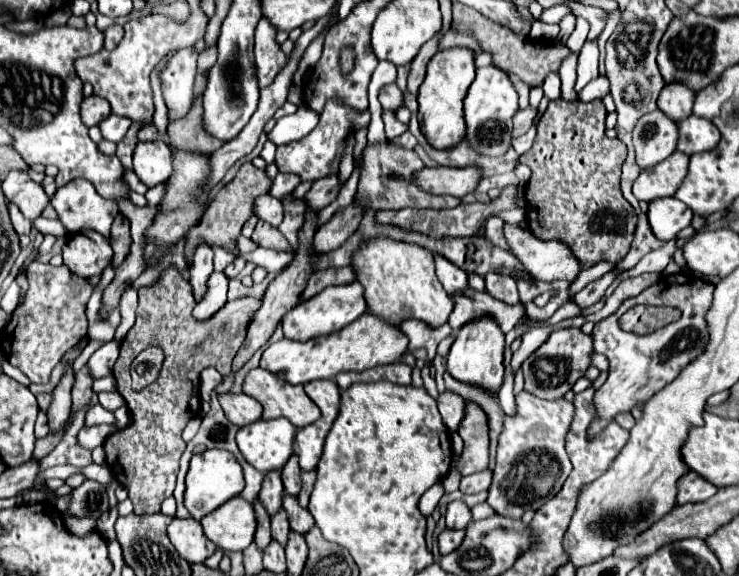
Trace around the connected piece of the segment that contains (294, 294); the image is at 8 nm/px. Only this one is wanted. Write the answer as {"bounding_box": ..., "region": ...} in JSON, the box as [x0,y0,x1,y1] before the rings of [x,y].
{"bounding_box":[232,214,316,372],"region":[[[306,214],[306,224],[304,224],[304,228],[300,230],[300,250],[296,252],[294,262],[290,264],[290,268],[286,268],[280,276],[276,276],[276,280],[268,286],[268,290],[266,290],[266,294],[264,294],[264,302],[262,302],[260,310],[256,312],[256,316],[254,316],[250,328],[248,328],[248,336],[246,336],[246,340],[244,340],[244,344],[240,346],[240,350],[236,352],[234,360],[232,360],[232,372],[238,372],[238,370],[254,356],[254,352],[256,352],[258,348],[262,348],[262,346],[270,340],[272,332],[276,330],[276,326],[280,324],[280,320],[284,318],[284,314],[290,312],[294,306],[298,306],[300,296],[302,296],[302,292],[304,292],[304,288],[306,288],[306,282],[308,282],[308,278],[310,278],[310,274],[312,274],[312,266],[310,266],[310,262],[308,262],[308,258],[310,258],[308,248],[310,248],[310,244],[312,244],[314,230],[316,230],[314,218],[316,218],[316,214]]]}

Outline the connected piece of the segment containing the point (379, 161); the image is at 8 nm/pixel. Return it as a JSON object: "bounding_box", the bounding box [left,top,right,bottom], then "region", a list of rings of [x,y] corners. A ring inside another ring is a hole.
{"bounding_box":[354,140,460,210],"region":[[[390,140],[366,144],[362,154],[362,168],[358,190],[354,200],[358,206],[368,210],[398,210],[398,208],[454,208],[460,204],[454,196],[434,196],[424,192],[418,184],[414,184],[414,174],[424,168],[424,162],[418,158],[414,150],[406,150]]]}

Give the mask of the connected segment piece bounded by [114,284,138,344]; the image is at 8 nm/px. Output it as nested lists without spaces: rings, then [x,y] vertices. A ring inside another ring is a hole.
[[[130,284],[130,286],[126,286],[124,294],[120,296],[120,314],[122,314],[122,324],[118,326],[116,336],[114,336],[114,340],[116,340],[118,344],[124,340],[126,332],[128,332],[128,330],[134,326],[134,320],[136,320],[136,316],[134,316],[136,306],[138,306],[136,288],[132,288],[132,284]]]

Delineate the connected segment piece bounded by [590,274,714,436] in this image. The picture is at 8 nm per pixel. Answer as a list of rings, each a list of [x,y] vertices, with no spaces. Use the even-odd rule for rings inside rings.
[[[666,274],[660,276],[660,280],[646,288],[642,294],[628,298],[610,318],[598,322],[594,326],[592,338],[594,338],[594,350],[604,354],[610,360],[610,372],[606,384],[596,392],[594,402],[598,408],[598,420],[590,426],[590,436],[598,434],[606,422],[614,420],[618,412],[630,412],[638,402],[646,404],[658,390],[662,390],[666,384],[670,384],[698,354],[702,354],[706,346],[706,324],[704,314],[710,308],[712,302],[714,284],[692,278],[688,274]],[[638,304],[650,304],[650,306],[674,306],[682,312],[678,322],[672,322],[654,334],[638,336],[628,334],[622,328],[618,328],[618,318],[626,310],[638,306]]]

